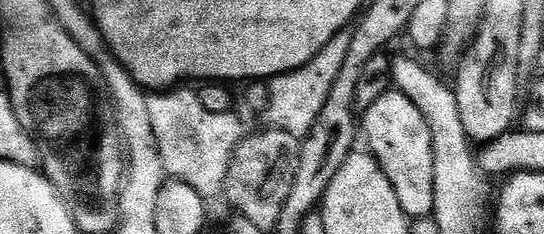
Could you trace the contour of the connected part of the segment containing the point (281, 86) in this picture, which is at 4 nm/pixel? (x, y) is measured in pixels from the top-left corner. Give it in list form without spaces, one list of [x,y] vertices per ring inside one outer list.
[[[346,35],[334,36],[309,63],[302,64],[293,72],[270,77],[266,85],[269,102],[265,105],[268,120],[266,123],[270,127],[280,128],[281,131],[300,138],[310,134],[317,122],[317,114],[321,114],[321,109],[325,107],[325,98],[329,98],[329,90],[333,90],[333,82],[337,82],[337,74],[341,74],[345,54],[349,54],[347,41]]]

